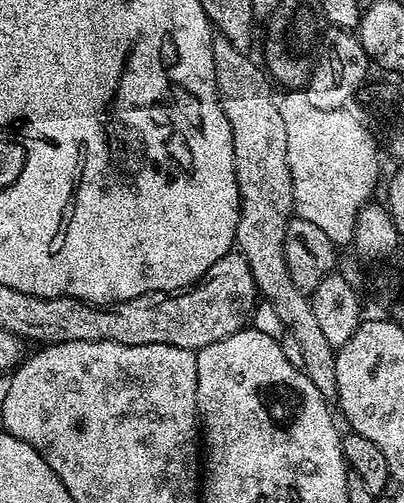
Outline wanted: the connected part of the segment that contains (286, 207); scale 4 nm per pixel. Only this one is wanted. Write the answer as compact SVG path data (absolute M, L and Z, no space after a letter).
M219 34L212 37L212 49L214 50L214 78L216 79L216 98L222 106L222 114L226 114L226 122L230 122L230 134L234 142L234 174L238 182L238 190L240 191L240 221L238 222L238 230L236 231L235 247L241 256L246 258L246 262L250 266L250 272L254 274L254 282L256 283L257 293L274 308L275 313L281 318L282 326L287 335L293 336L298 341L298 347L302 349L302 370L310 378L310 382L314 382L314 386L318 386L318 390L324 395L325 400L332 402L336 400L336 349L330 346L330 341L325 337L324 332L318 327L318 321L312 309L312 301L305 293L298 290L298 286L294 286L294 282L288 273L286 264L286 254L284 253L284 239L286 238L286 228L288 223L294 218L294 209L296 199L294 198L294 182L290 178L290 166L286 158L286 125L282 122L282 114L277 97L272 97L273 81L270 79L267 71L259 63L256 64L251 60L248 52L238 50L225 38Z

